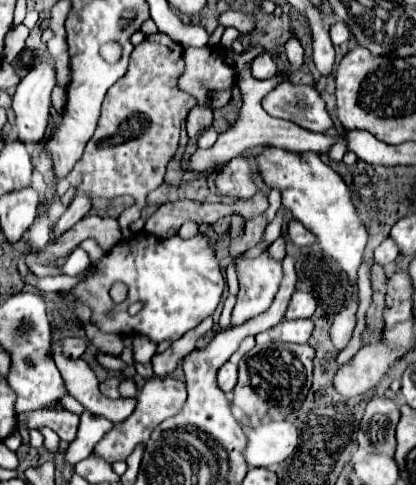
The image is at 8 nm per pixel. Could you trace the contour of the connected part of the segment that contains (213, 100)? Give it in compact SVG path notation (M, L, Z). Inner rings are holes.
M202 47L202 49L186 49L184 51L184 73L178 77L178 87L196 97L198 105L206 105L212 111L224 107L232 99L232 89L236 85L236 71L232 65L224 61L222 47ZM208 91L216 91L214 97Z

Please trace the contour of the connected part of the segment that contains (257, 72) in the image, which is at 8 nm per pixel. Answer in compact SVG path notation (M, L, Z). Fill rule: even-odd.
M264 53L252 61L252 75L256 79L270 79L278 73L278 63L270 53Z

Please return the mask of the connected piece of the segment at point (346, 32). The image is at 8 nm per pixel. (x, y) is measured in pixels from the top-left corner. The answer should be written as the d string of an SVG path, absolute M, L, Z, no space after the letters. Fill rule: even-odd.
M334 23L332 27L330 27L330 35L332 35L332 43L334 43L334 47L340 47L342 43L346 43L348 39L350 39L350 29L346 27L346 23Z

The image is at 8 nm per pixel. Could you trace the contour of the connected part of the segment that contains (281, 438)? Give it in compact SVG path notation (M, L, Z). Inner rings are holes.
M264 416L248 433L244 459L248 467L270 467L282 463L298 445L298 431L286 419Z

